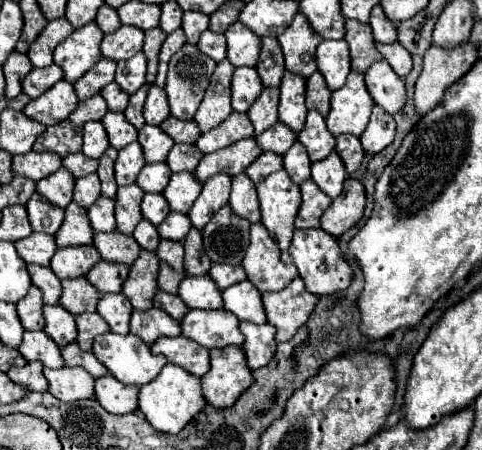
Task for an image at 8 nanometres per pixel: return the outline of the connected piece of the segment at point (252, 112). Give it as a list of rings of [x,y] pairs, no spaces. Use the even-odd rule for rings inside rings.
[[[277,87],[263,89],[259,99],[247,111],[255,127],[255,135],[261,135],[265,129],[277,123],[277,105],[279,105],[279,89]]]

